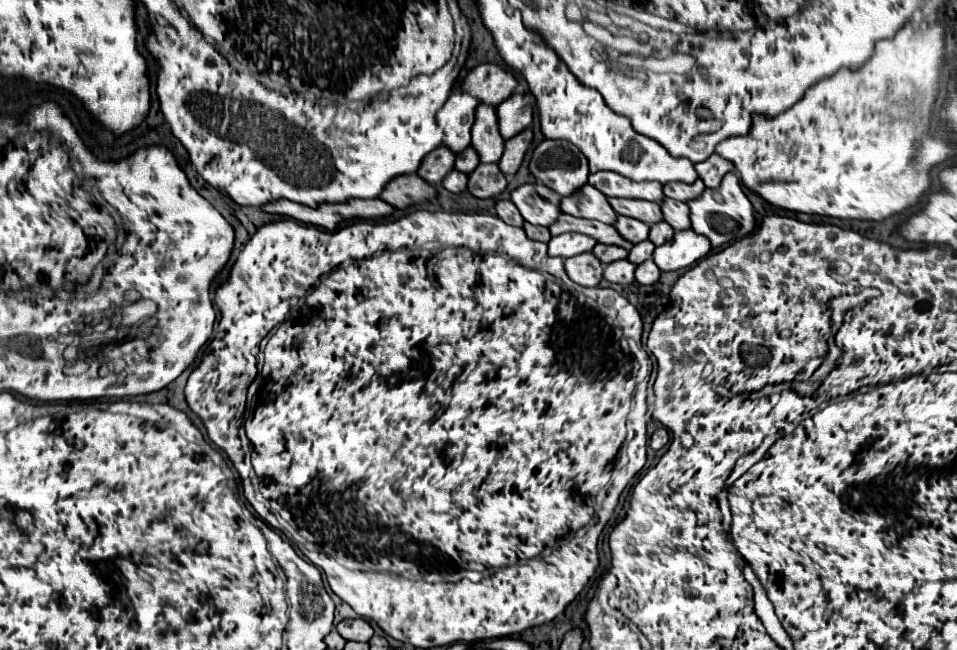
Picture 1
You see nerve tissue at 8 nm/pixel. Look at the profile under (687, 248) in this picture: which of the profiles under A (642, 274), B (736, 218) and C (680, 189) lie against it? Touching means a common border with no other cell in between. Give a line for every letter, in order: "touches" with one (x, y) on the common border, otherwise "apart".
A: touches (656, 265)
B: touches (705, 235)
C: apart

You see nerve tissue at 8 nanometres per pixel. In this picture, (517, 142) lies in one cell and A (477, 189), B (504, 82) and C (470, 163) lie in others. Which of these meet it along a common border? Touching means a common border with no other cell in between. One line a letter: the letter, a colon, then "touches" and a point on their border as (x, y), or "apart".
A: touches (502, 171)
B: apart
C: apart

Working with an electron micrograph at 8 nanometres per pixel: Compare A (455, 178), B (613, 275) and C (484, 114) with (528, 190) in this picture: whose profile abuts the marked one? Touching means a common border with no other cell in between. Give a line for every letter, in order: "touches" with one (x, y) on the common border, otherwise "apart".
A: apart
B: apart
C: apart

